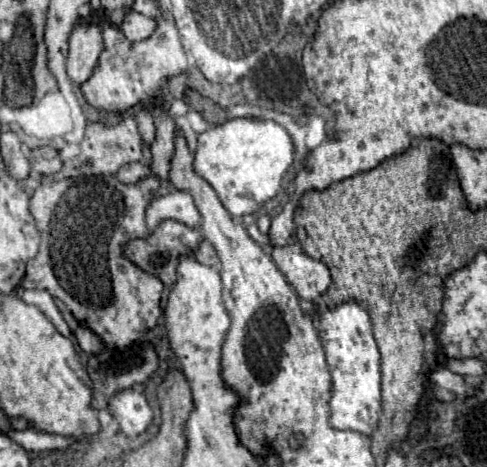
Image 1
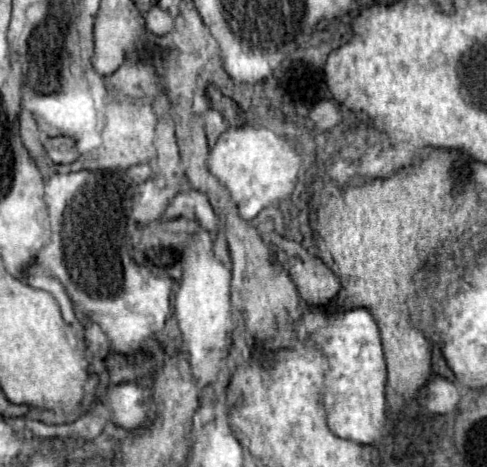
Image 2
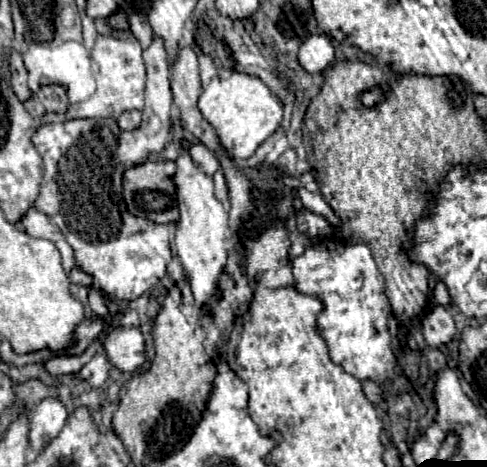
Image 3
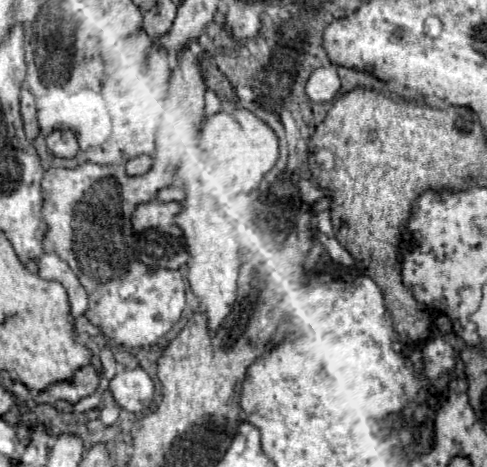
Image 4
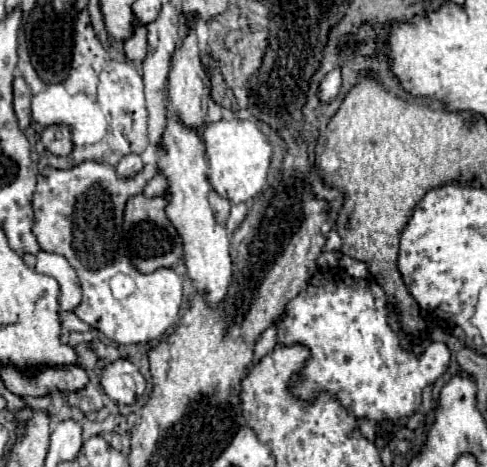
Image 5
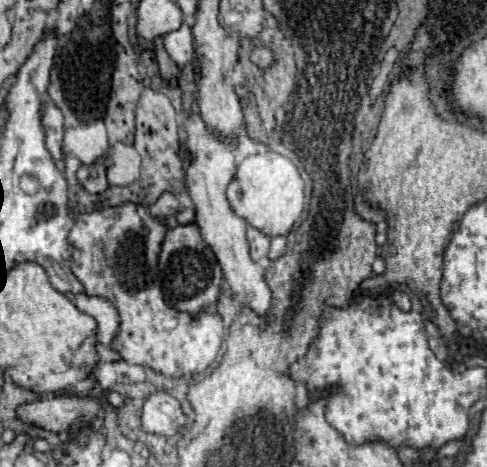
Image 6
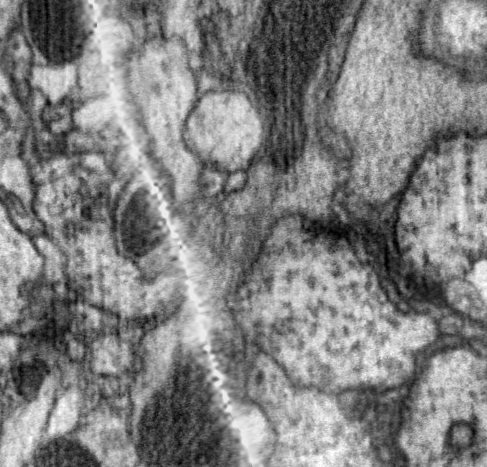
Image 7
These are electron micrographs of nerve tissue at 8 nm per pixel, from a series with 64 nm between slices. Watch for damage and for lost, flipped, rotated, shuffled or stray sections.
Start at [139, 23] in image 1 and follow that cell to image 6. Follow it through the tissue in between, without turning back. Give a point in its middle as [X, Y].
[179, 44]

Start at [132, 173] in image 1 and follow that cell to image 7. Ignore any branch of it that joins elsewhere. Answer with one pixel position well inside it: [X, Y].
[125, 161]

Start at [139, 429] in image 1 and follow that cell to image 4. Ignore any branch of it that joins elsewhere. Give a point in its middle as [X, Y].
[133, 390]

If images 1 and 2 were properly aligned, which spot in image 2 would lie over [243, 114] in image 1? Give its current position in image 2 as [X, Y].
[264, 116]

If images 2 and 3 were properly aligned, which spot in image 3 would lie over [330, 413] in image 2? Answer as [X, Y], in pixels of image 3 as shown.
[336, 349]

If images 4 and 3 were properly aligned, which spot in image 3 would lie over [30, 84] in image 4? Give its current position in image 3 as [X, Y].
[17, 41]

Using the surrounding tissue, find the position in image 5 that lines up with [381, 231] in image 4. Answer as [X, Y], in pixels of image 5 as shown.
[385, 236]

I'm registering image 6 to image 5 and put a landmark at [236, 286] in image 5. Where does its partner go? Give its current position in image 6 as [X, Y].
[278, 317]

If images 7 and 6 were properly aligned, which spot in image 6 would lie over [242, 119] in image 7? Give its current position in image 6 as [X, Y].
[281, 185]

